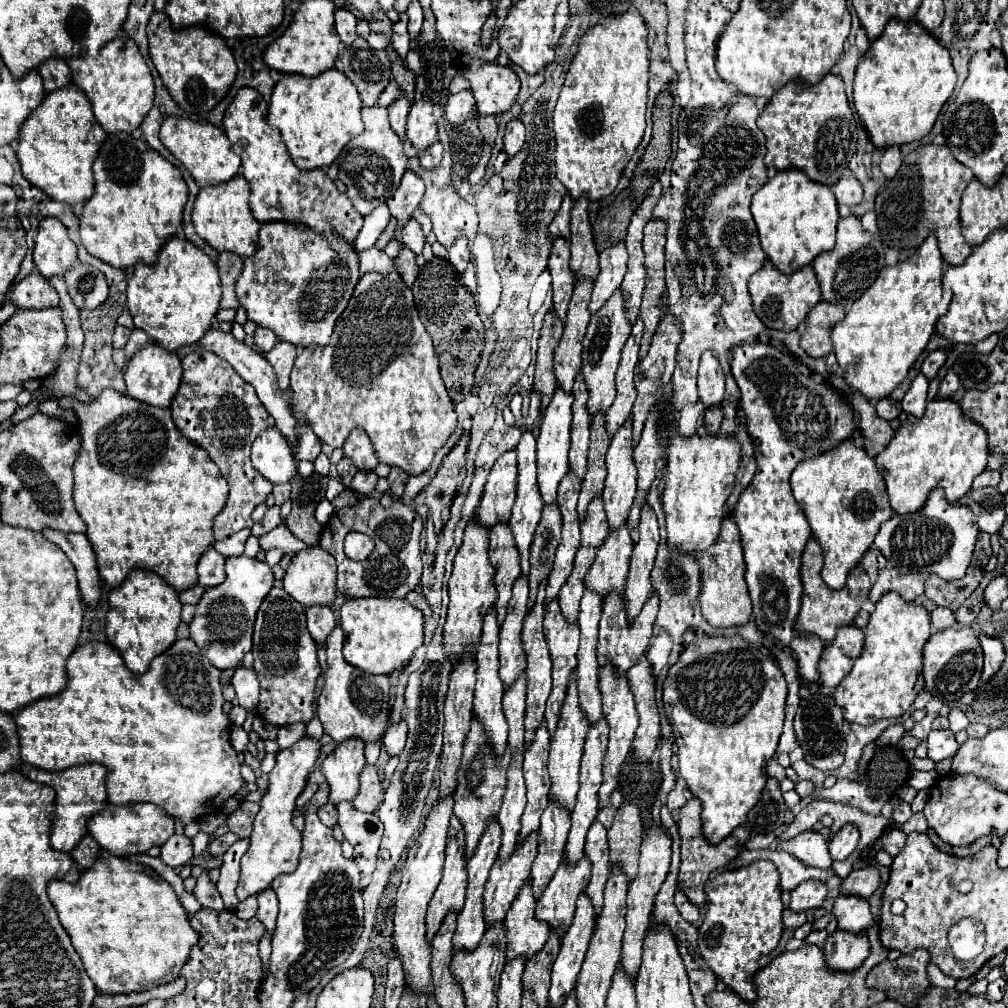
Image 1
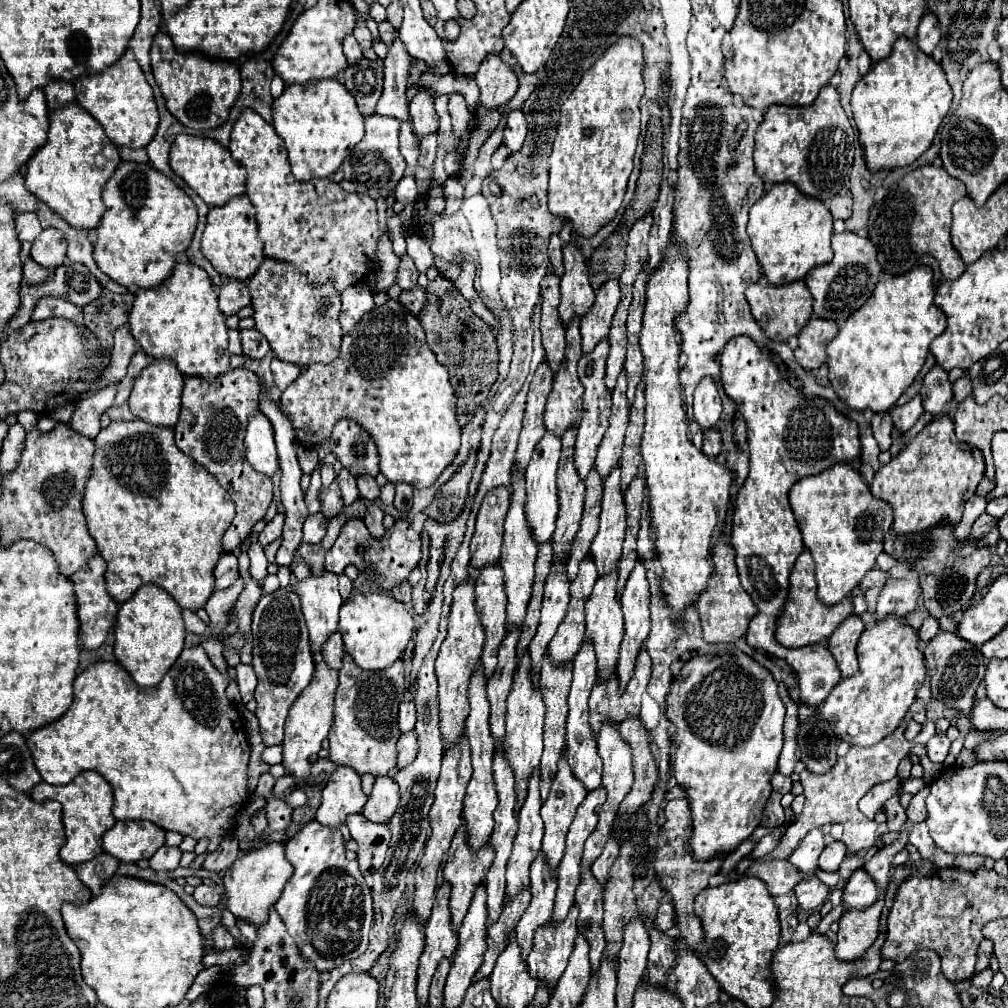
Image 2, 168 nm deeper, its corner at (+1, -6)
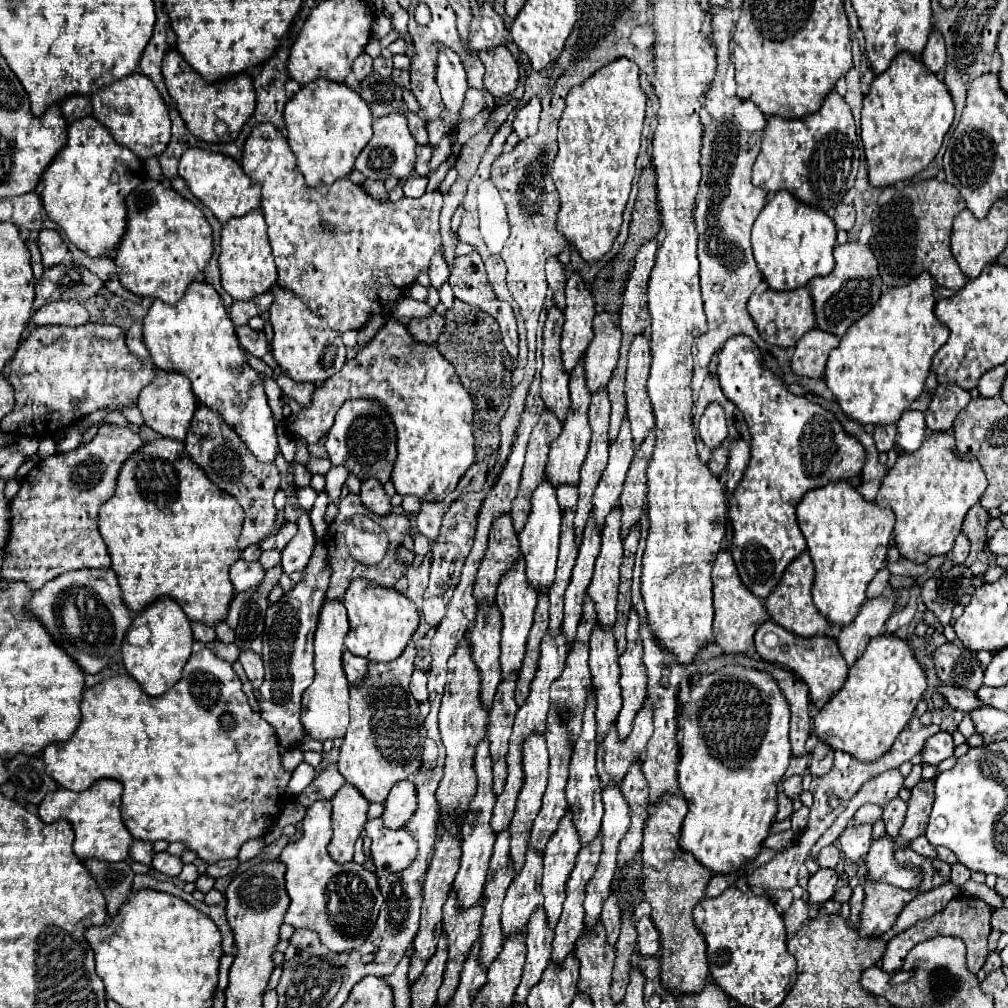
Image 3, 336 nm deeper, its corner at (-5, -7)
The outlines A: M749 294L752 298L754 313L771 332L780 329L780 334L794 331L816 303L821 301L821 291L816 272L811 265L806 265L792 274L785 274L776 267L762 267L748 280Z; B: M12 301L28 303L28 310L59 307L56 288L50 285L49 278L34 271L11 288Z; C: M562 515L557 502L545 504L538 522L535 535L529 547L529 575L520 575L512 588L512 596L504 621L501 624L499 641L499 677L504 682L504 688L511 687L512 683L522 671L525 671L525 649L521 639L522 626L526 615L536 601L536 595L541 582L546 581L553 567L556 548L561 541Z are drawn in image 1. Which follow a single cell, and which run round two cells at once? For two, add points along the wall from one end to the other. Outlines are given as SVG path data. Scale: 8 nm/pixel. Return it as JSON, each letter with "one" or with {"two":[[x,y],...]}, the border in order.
{"A":"one","B":"one","C":{"two":[[528,576],[527,607],[529,609]]}}

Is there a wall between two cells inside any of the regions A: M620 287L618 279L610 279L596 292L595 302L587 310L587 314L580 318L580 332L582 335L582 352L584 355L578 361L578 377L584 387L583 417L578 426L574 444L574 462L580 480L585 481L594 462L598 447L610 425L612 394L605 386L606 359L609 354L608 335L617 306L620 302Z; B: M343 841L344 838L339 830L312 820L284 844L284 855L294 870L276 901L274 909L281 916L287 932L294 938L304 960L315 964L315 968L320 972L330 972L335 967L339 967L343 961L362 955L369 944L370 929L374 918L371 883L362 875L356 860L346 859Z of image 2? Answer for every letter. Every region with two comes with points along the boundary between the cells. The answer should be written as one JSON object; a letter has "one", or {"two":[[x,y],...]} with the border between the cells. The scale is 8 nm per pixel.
{"A":{"two":[[607,338],[604,337],[589,352],[584,354]]},"B":"one"}

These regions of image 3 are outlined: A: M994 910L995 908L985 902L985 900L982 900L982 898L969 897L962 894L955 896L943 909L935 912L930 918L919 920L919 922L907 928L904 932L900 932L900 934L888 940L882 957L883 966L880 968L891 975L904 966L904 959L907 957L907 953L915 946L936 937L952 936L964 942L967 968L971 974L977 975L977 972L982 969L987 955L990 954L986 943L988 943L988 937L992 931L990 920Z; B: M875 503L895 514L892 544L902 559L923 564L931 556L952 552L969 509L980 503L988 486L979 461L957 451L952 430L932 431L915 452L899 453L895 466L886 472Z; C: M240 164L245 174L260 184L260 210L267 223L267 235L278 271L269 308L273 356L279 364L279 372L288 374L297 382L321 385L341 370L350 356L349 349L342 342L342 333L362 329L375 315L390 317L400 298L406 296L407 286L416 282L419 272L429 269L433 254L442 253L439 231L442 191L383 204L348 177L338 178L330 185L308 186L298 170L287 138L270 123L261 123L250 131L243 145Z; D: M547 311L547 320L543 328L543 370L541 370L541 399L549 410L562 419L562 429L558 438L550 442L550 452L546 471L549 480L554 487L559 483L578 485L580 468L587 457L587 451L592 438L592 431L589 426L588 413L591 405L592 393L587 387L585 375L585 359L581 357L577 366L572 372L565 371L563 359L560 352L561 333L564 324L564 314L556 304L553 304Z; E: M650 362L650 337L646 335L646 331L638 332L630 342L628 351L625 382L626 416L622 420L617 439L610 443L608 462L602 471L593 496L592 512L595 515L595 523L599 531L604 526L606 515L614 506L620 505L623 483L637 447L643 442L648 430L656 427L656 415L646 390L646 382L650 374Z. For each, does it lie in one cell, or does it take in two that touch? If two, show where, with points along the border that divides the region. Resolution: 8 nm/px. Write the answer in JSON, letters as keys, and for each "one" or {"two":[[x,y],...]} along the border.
{"A":"one","B":"one","C":{"two":[[277,283],[299,295],[329,325],[341,333]]},"D":{"two":[[570,373],[568,381],[569,404],[563,419]]},"E":{"two":[[626,414],[632,443],[636,448]]}}

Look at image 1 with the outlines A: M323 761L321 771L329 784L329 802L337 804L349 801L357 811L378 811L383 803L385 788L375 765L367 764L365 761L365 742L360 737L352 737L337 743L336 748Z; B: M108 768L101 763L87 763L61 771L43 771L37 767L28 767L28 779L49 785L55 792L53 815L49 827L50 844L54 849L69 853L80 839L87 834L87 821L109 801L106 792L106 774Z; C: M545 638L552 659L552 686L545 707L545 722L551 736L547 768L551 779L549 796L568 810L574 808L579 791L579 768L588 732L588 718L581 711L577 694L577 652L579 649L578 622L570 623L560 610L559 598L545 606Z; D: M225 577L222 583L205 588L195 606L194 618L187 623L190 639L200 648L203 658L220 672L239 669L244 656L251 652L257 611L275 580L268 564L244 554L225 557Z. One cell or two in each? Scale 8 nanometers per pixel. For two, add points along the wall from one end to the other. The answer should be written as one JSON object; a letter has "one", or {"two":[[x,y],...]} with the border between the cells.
{"A":{"two":[[367,764],[359,771],[358,790],[351,801]]},"B":"one","C":{"two":[[576,668],[570,672],[555,729],[550,735]]},"D":"one"}

